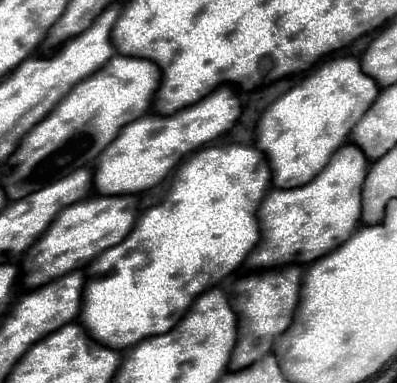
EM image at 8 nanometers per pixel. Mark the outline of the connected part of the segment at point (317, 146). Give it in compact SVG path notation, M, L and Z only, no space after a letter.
M337 57L329 59L317 67L303 83L295 85L287 93L283 93L277 101L273 101L257 121L255 129L255 149L259 149L271 169L271 183L279 189L295 189L309 183L329 161L329 157L347 141L347 131L363 117L367 107L375 101L379 93L377 83L359 71L359 59L355 57Z

